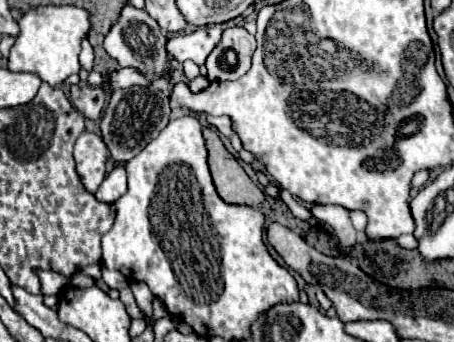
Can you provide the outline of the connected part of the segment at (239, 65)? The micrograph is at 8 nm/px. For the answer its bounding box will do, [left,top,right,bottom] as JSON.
[207,27,255,81]

